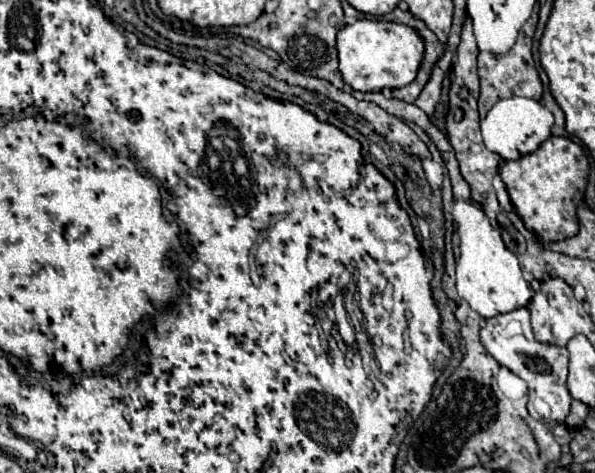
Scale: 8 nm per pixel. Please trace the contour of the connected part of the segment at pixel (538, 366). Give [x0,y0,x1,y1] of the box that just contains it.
[480,308,570,420]

